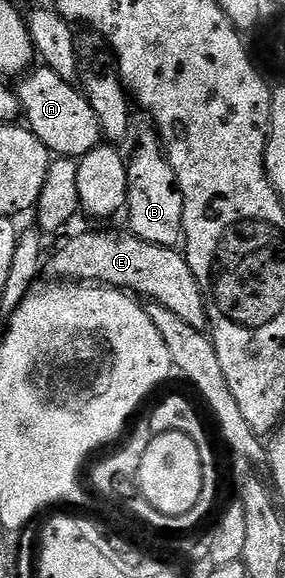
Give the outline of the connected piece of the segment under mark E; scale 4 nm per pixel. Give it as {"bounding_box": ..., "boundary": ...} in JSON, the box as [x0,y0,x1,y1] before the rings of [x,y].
{"bounding_box":[51,231,208,329],"boundary":[[[87,231],[63,243],[51,255],[51,271],[56,280],[70,281],[75,285],[102,285],[126,289],[143,301],[165,305],[169,313],[177,313],[181,321],[200,329],[208,326],[207,308],[203,291],[193,269],[189,269],[187,256],[175,247],[149,245],[136,235],[113,235],[107,231]]]}

